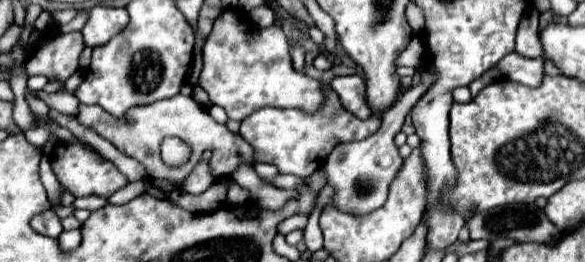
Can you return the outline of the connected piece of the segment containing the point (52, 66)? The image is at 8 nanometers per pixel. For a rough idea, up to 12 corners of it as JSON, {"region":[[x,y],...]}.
{"region":[[50,31],[26,73],[64,81],[78,71],[82,33]]}

